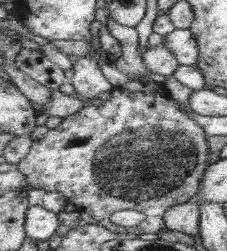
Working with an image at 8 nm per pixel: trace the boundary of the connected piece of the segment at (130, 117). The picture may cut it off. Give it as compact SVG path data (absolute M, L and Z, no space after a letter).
M110 17L107 19L107 29L123 49L122 55L112 61L119 71L128 76L128 82L122 84L112 99L102 106L86 106L85 110L63 119L58 127L48 130L42 138L33 141L30 151L17 166L32 189L60 191L78 211L87 212L98 225L112 232L118 229L117 224L112 222L112 214L119 210L139 210L147 217L135 231L158 234L167 227L165 215L168 209L193 200L199 194L204 174L211 166L209 135L203 126L180 109L180 104L168 96L168 90L162 83L144 77L148 65L144 63L143 55L140 56L135 28L118 24L116 19Z

